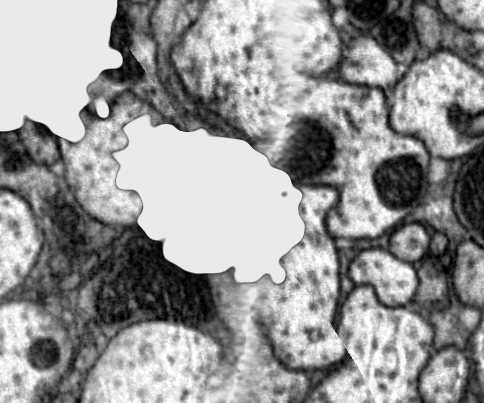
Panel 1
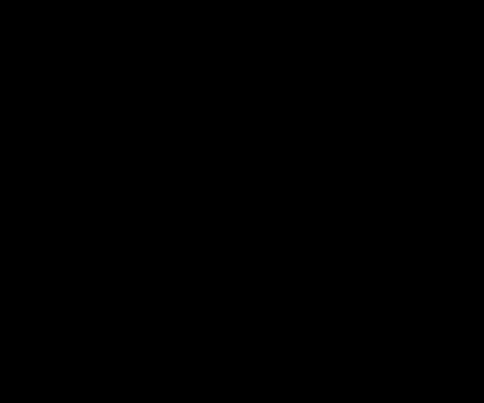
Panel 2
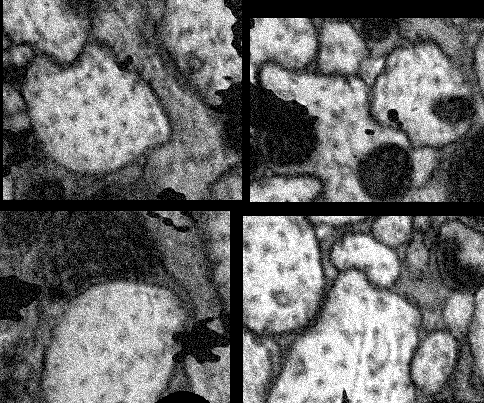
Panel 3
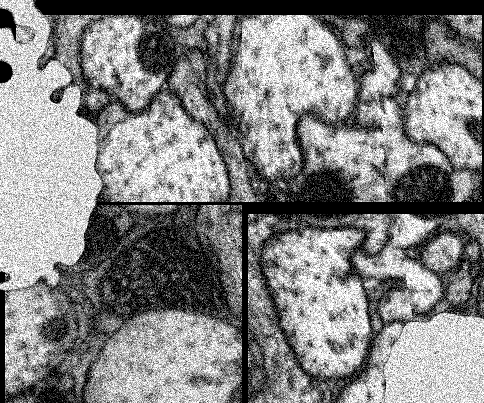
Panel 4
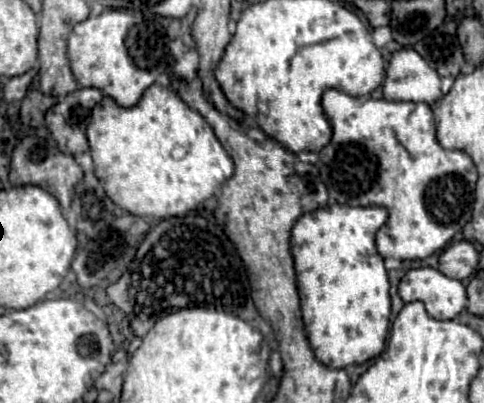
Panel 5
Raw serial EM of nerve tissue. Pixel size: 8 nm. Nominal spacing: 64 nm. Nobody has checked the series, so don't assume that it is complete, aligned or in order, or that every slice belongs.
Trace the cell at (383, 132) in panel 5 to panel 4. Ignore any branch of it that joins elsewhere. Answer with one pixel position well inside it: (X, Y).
(358, 182)

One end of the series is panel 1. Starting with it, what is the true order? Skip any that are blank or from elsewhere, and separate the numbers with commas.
1, 5, 4, 3

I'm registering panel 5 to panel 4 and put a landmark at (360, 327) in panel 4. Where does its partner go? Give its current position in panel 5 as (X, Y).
(378, 307)

